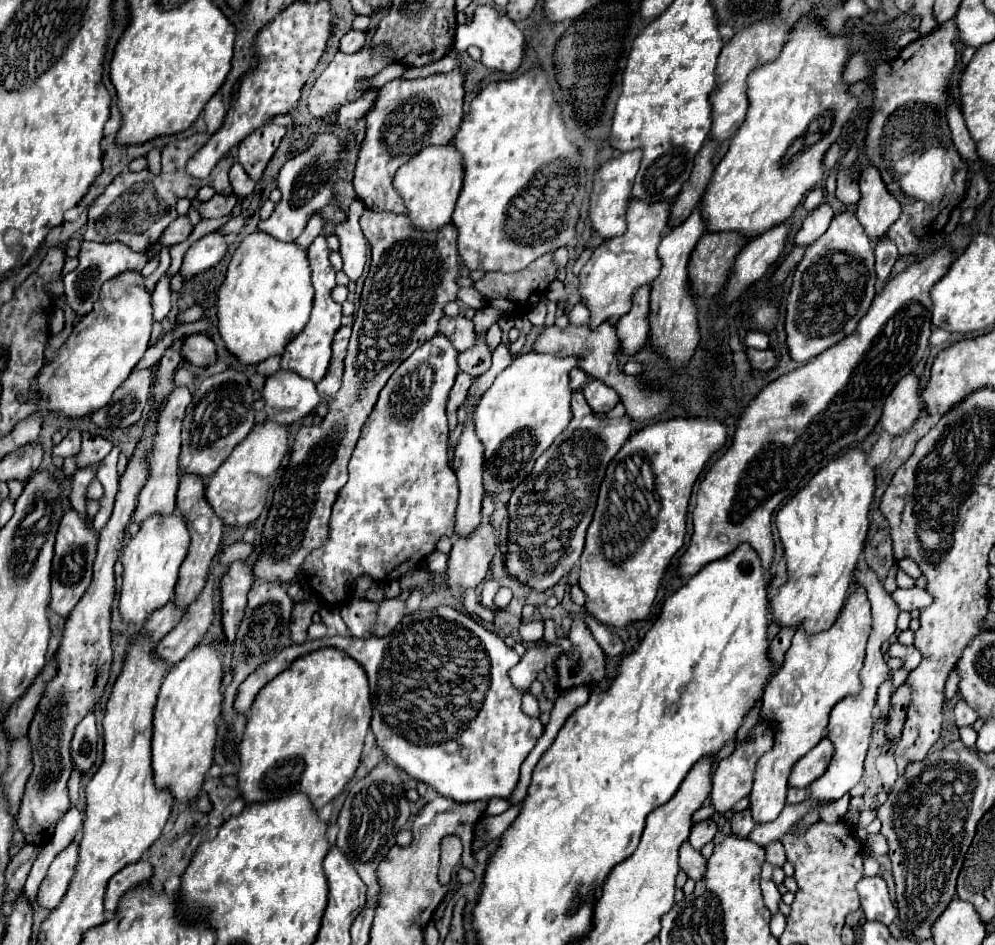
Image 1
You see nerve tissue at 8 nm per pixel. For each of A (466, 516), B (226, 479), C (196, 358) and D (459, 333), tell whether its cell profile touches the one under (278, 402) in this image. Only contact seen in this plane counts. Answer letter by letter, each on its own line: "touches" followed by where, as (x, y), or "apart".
A: apart
B: touches (276, 421)
C: apart
D: apart

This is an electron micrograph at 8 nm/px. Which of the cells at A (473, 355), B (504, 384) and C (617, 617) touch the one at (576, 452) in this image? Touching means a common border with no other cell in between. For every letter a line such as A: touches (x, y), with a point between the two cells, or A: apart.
A: apart
B: touches (549, 446)
C: touches (598, 495)

